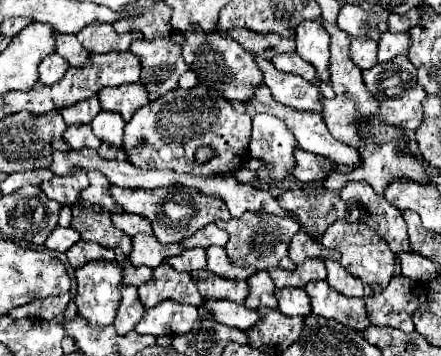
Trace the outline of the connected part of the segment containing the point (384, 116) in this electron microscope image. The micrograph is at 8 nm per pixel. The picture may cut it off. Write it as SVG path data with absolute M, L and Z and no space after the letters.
M395 57L387 63L377 63L371 69L363 71L363 83L371 91L373 99L379 103L377 121L401 127L403 131L415 131L423 121L421 101L425 99L425 89L417 83L417 69L411 65L409 57Z

